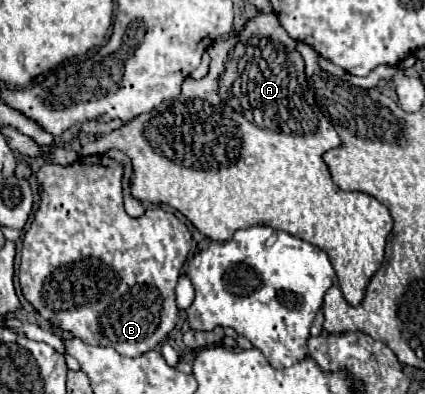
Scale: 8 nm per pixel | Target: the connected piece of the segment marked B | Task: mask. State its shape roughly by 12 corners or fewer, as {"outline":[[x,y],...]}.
{"outline":[[109,156],[37,172],[25,300],[91,346],[157,350],[187,226],[129,218]]}

